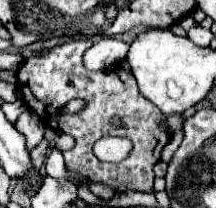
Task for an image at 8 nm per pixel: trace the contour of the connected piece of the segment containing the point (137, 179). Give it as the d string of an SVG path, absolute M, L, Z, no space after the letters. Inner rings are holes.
M71 40L67 44L55 46L45 56L30 57L25 60L17 73L17 79L22 99L31 110L37 112L41 119L47 122L53 130L67 132L75 138L75 148L69 152L63 152L65 166L69 170L75 170L83 176L87 176L93 182L101 182L111 186L115 192L127 192L127 190L139 190L139 192L151 192L153 188L153 166L161 158L161 150L173 136L173 132L181 126L181 116L171 116L167 120L171 124L171 134L163 132L159 128L159 110L153 102L141 96L135 78L127 68L123 72L119 70L107 70L107 72L89 72L85 70L81 56L91 46L91 40ZM71 98L85 98L87 108L81 114L63 116L63 106ZM53 114L53 120L48 120ZM119 116L121 126L115 126L111 120ZM105 136L125 136L133 140L133 152L127 160L121 164L109 164L101 162L93 154L93 144ZM155 152L155 156L153 156Z

